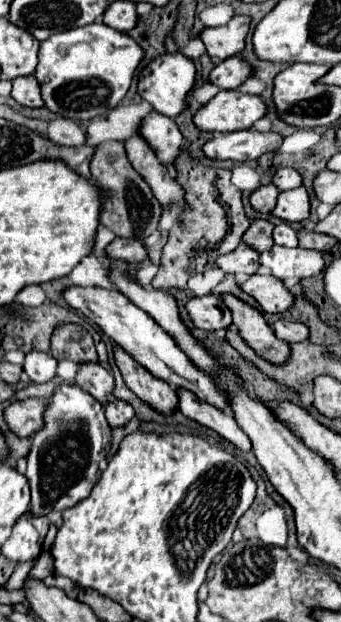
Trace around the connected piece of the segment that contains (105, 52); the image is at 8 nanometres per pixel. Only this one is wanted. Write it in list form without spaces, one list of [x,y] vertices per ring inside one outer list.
[[[94,22],[82,28],[58,32],[40,42],[40,62],[34,76],[42,86],[46,108],[70,120],[92,120],[118,106],[126,96],[134,72],[144,58],[142,46],[126,32]]]

